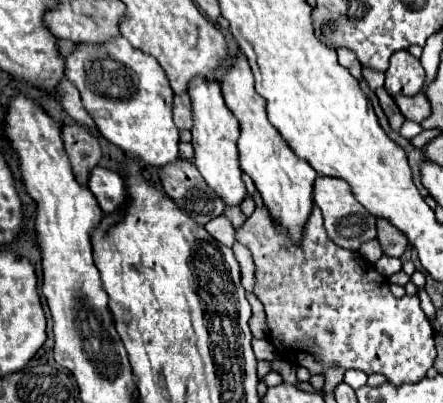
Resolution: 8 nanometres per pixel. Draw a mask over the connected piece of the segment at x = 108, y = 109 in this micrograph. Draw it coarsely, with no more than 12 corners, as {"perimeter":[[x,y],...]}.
{"perimeter":[[123,36],[79,44],[65,78],[101,136],[179,160],[173,90]]}

